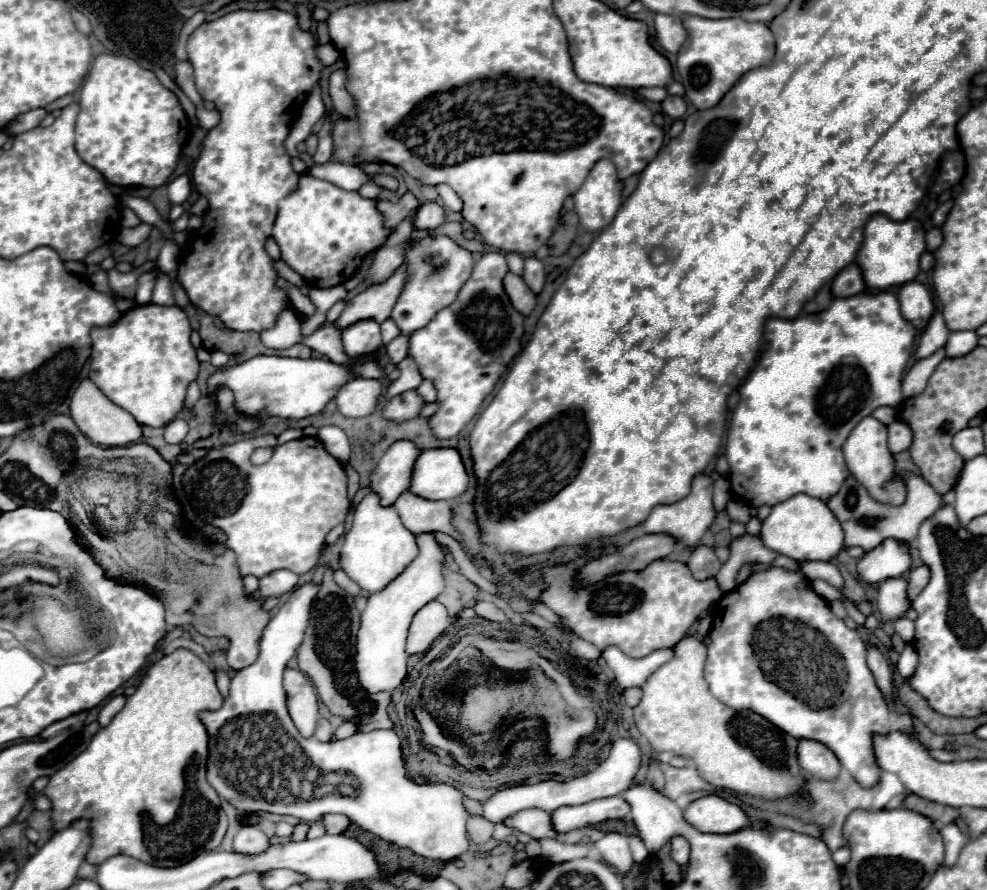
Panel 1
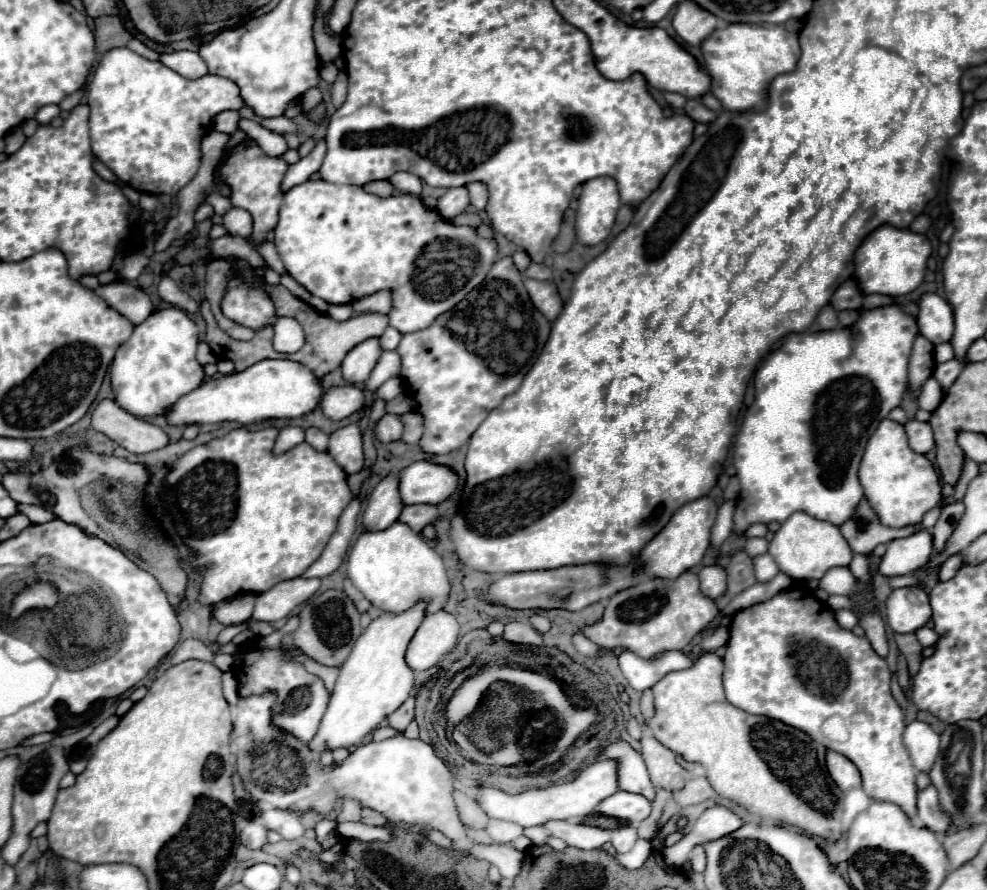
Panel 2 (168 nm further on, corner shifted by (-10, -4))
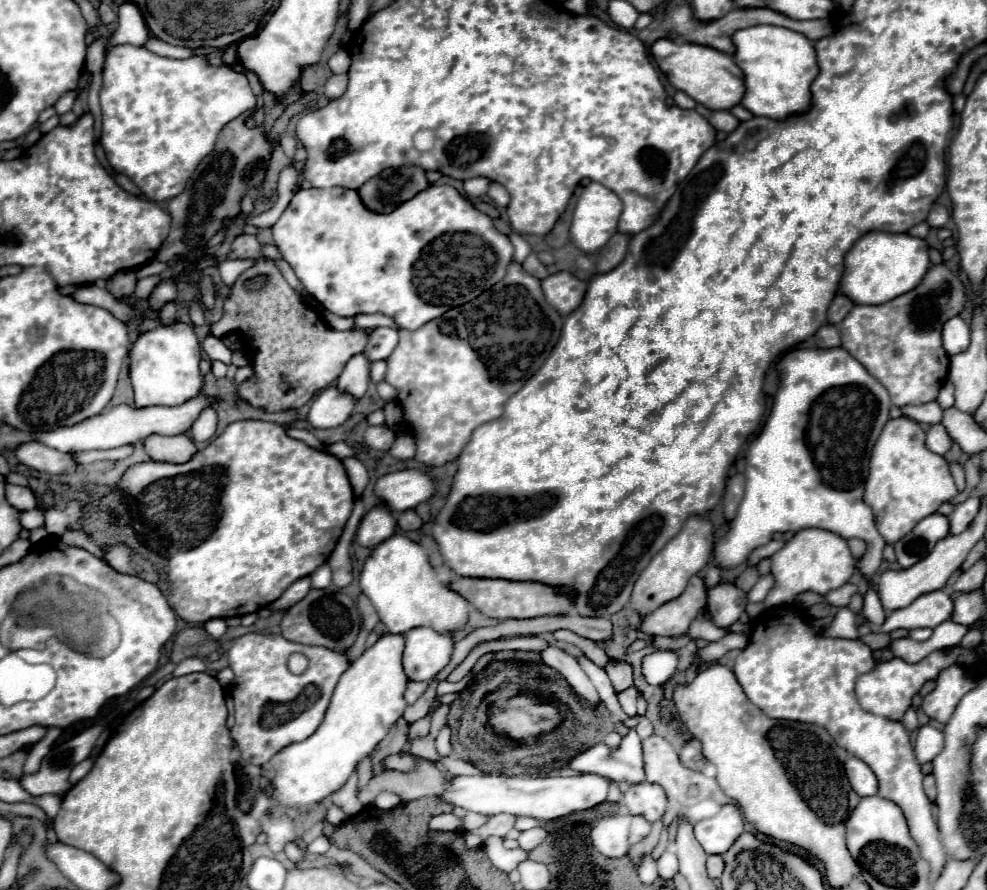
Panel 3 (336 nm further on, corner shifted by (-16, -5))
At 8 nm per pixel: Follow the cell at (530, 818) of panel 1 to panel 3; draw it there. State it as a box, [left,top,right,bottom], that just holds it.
[588,815,630,857]

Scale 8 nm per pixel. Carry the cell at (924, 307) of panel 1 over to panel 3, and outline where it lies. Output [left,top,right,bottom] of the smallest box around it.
[942,317,970,355]

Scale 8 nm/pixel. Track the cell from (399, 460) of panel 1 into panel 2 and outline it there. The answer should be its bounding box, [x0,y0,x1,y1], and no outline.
[364,474,402,532]

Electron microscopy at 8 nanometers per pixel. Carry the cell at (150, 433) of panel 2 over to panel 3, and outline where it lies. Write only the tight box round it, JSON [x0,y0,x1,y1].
[144,435,198,463]

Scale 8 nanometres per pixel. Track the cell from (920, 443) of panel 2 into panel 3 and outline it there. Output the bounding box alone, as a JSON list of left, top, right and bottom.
[926,423,952,455]

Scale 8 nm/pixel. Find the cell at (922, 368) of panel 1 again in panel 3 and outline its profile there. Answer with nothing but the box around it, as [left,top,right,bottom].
[904,401,942,425]

